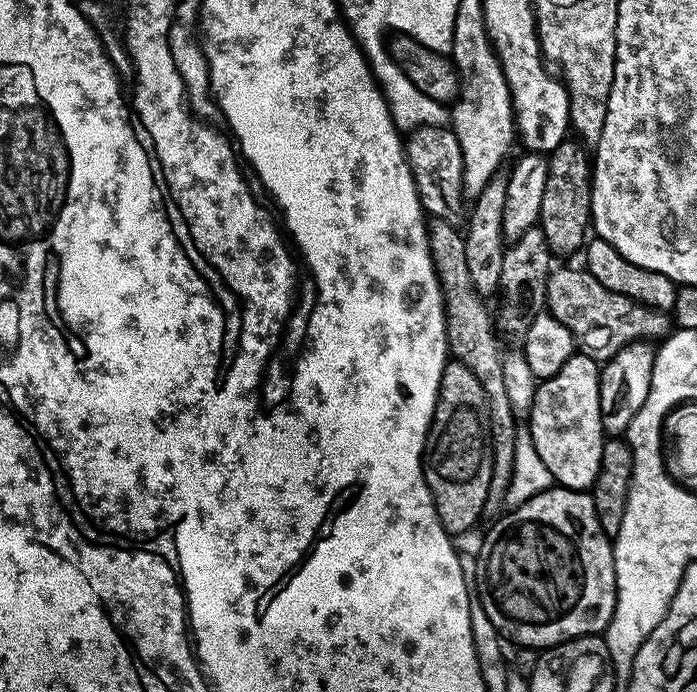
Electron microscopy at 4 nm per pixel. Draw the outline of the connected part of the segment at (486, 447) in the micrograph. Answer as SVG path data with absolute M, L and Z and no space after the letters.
M449 359L448 365L442 370L442 382L440 383L440 393L436 399L436 409L432 415L432 425L428 427L428 437L424 443L424 477L428 483L428 488L432 492L432 497L436 500L436 513L442 522L442 526L448 531L448 535L459 538L463 532L468 532L480 520L480 515L484 516L486 509L484 503L487 498L487 491L490 488L490 478L492 477L492 435L490 434L490 418L488 417L488 403L486 394L482 390L482 382L474 378L474 373L467 366L462 366L462 362Z

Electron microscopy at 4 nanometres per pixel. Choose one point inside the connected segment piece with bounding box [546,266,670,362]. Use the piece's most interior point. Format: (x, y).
(602, 322)

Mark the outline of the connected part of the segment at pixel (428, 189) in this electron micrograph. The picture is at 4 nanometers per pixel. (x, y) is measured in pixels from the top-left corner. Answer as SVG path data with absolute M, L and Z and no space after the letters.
M422 124L413 127L409 132L412 133L404 140L404 157L408 159L421 206L429 217L456 224L459 216L465 215L466 203L462 146L458 146L456 135L448 126Z

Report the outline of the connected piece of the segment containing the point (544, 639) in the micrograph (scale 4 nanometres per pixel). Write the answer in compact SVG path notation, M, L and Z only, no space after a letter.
M553 486L528 500L521 500L512 508L513 512L505 511L499 518L493 519L492 529L484 536L480 544L480 553L476 556L476 580L474 576L474 596L484 620L494 622L501 637L517 640L516 644L525 648L543 650L560 644L563 640L573 640L575 636L591 636L603 633L608 627L616 605L616 571L614 570L614 554L612 540L598 526L598 514L594 510L594 502L587 491L576 492L573 488Z

